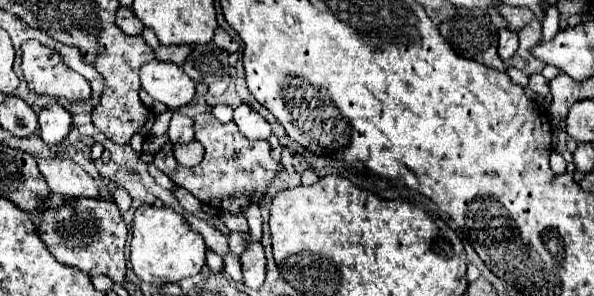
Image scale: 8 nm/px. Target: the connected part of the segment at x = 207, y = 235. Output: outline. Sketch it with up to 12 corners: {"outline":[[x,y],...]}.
{"outline":[[184,215],[206,245],[220,255],[228,251],[228,237],[198,217]]}

